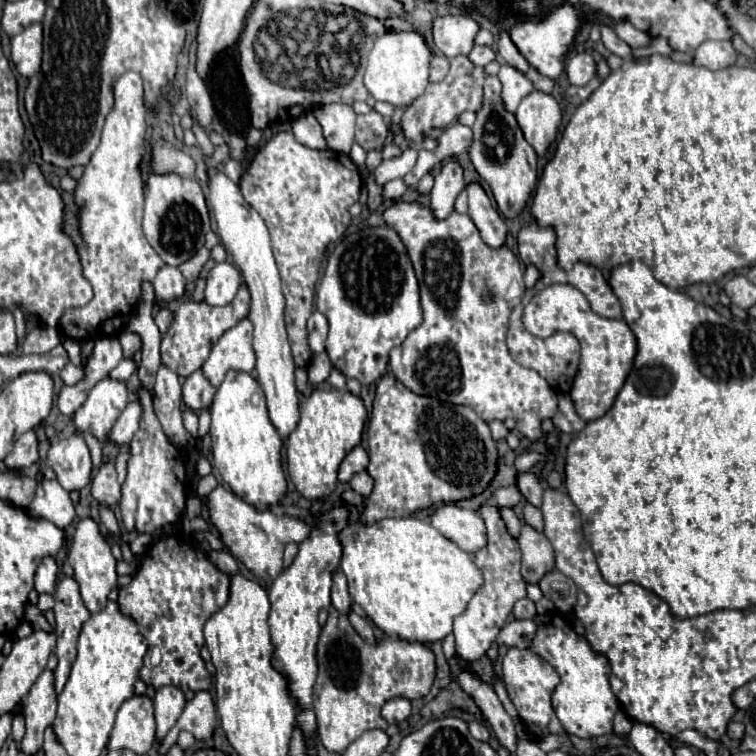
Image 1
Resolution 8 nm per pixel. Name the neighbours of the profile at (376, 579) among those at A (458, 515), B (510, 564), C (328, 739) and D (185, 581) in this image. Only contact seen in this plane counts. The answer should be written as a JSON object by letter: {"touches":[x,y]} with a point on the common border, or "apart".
{"A":{"touches":[449,538]},"B":{"touches":[474,593]},"C":{"touches":[408,640]},"D":"apart"}

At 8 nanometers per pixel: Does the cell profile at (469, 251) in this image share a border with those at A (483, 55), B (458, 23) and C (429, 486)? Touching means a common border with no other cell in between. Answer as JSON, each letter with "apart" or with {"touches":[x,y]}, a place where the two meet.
{"A":"apart","B":"apart","C":{"touches":[438,399]}}

